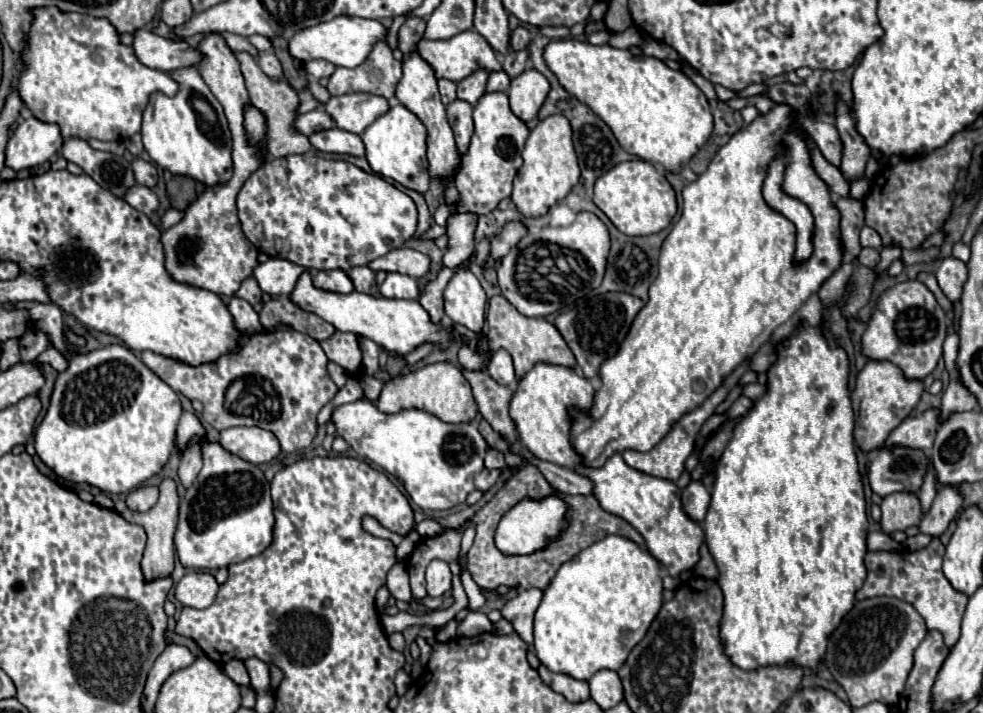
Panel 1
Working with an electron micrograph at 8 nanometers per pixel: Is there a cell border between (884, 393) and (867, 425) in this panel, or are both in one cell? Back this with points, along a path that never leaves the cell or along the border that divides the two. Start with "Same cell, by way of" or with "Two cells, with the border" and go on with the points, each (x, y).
Same cell, by way of (871, 407)

